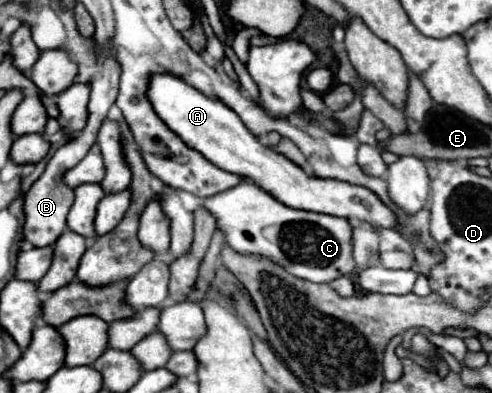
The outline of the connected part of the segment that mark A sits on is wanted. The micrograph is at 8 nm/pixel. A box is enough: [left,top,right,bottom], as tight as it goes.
[147,74,397,228]

